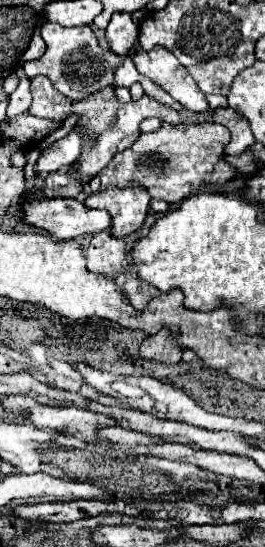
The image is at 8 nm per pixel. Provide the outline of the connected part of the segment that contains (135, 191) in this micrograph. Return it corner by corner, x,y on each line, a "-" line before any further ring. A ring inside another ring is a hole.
131,183
125,189
101,189
89,195
85,199
85,205
89,209
105,209
111,215
109,233
113,237
127,237
143,225
149,211
149,201
151,197
147,191
141,191
141,187

